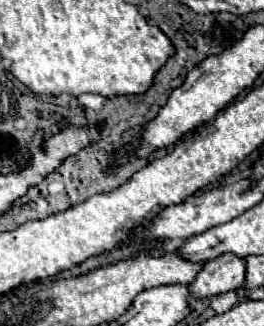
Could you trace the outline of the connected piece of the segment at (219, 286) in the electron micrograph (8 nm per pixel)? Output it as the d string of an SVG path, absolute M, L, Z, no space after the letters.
M221 254L209 260L197 274L191 288L191 298L207 298L237 290L245 284L247 264L235 254Z

